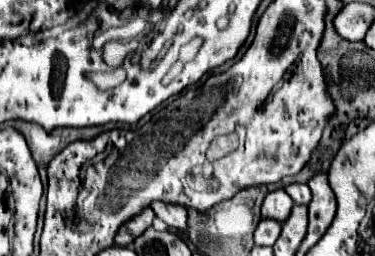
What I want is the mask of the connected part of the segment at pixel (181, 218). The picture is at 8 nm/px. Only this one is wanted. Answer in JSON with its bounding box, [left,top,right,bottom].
[150,200,188,230]

